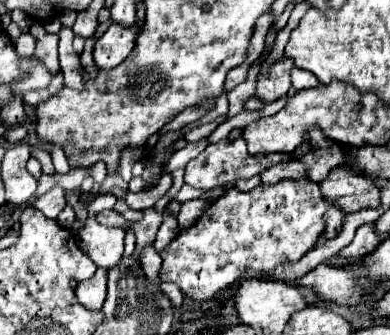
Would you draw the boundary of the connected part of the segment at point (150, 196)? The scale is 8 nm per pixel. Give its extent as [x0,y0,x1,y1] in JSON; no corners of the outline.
[124,173,172,211]

